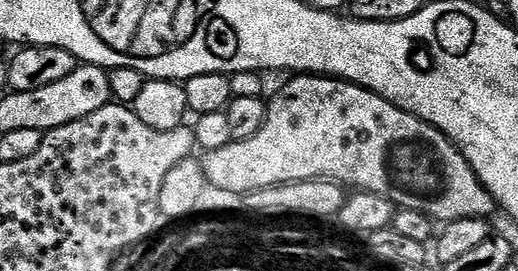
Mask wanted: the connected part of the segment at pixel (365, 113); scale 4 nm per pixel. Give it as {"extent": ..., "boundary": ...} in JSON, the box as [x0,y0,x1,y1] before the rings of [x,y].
{"extent":[202,75,498,223],"boundary":[[[296,75],[291,80],[292,82],[289,85],[284,85],[277,91],[276,98],[273,101],[269,100],[267,102],[262,127],[253,137],[242,139],[241,141],[232,140],[228,145],[220,147],[218,150],[210,150],[203,154],[204,161],[202,160],[202,168],[204,170],[204,179],[211,188],[221,189],[222,191],[234,191],[235,193],[253,193],[259,189],[268,189],[271,185],[289,185],[295,181],[331,179],[352,191],[363,191],[389,197],[393,205],[402,209],[409,209],[410,211],[418,211],[422,215],[431,217],[433,222],[436,223],[447,223],[454,219],[462,219],[463,217],[483,217],[488,219],[491,218],[492,212],[497,212],[498,206],[496,202],[486,192],[480,180],[476,178],[474,171],[470,167],[470,163],[466,163],[462,151],[458,151],[456,144],[430,123],[426,123],[422,119],[418,119],[414,115],[410,115],[406,111],[394,107],[394,103],[390,103],[384,97],[378,96],[371,89],[363,89],[361,85],[352,85],[349,81],[341,81],[335,77],[323,75]]]}

